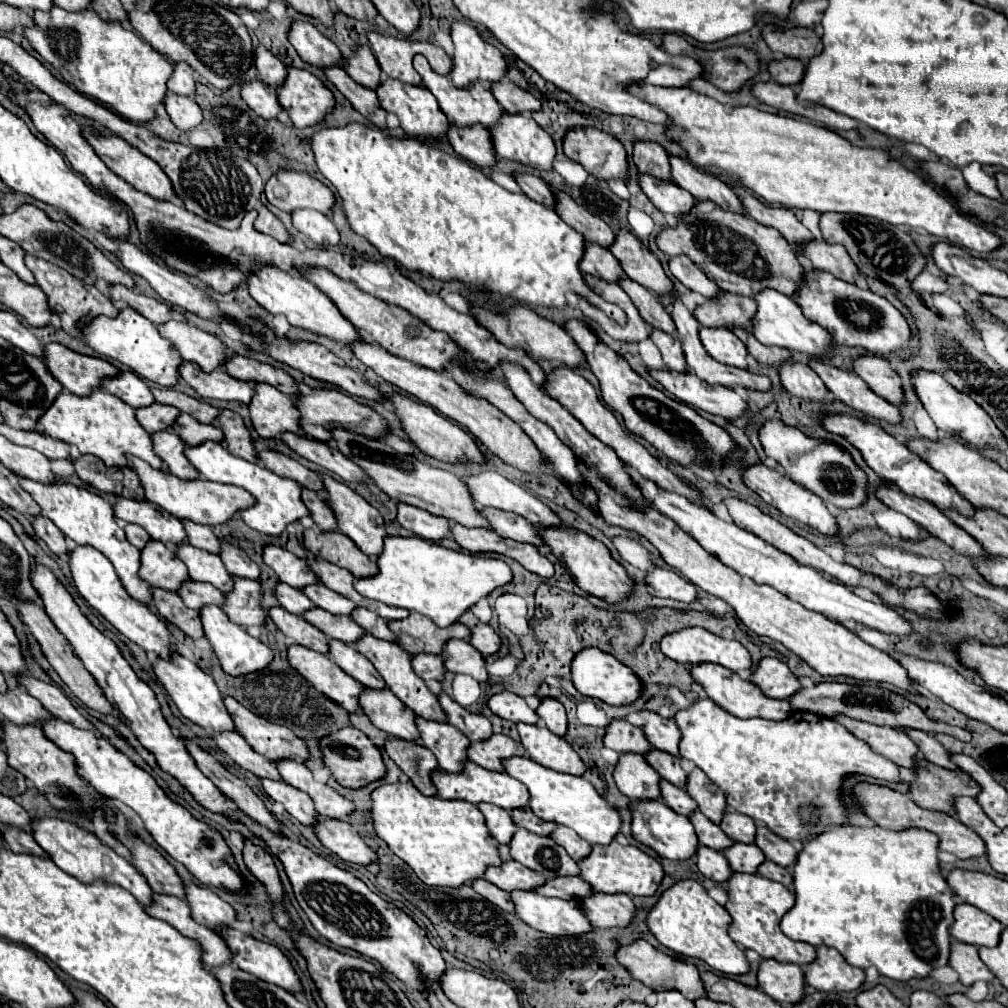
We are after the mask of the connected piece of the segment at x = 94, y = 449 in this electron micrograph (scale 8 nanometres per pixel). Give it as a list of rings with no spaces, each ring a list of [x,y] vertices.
[[[96,390],[90,396],[74,396],[70,392],[62,392],[54,404],[46,410],[46,414],[38,422],[38,432],[48,434],[56,440],[62,440],[66,444],[78,446],[82,454],[92,454],[100,458],[108,468],[112,466],[130,466],[126,456],[138,456],[146,460],[150,466],[164,470],[164,462],[154,456],[154,442],[152,434],[148,434],[136,420],[134,408],[118,400],[116,396],[108,394],[106,390]]]

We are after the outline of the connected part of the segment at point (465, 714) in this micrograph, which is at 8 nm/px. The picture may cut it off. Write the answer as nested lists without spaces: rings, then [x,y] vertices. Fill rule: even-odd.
[[[444,692],[438,696],[438,700],[448,716],[448,722],[452,726],[456,726],[462,734],[466,734],[472,742],[482,742],[492,736],[492,724],[488,718],[484,718],[482,714],[468,712],[466,708],[462,708],[458,702],[454,702]]]

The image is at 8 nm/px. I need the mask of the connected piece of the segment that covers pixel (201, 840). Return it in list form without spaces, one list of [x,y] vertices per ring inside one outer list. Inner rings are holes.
[[[62,718],[42,720],[42,732],[60,750],[70,752],[74,756],[78,774],[90,786],[94,786],[102,796],[120,800],[126,806],[130,806],[142,818],[146,830],[154,836],[158,846],[164,848],[174,860],[182,862],[202,884],[212,888],[226,888],[232,892],[238,892],[244,888],[244,880],[236,864],[226,862],[226,858],[230,858],[228,856],[230,850],[224,838],[216,830],[210,830],[204,822],[196,820],[184,806],[172,802],[148,772],[144,772],[134,762],[130,762],[106,738],[96,736],[96,732],[76,728],[64,722]]]

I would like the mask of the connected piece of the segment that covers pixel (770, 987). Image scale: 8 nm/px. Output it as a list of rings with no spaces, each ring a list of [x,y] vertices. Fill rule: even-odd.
[[[762,960],[758,970],[758,984],[770,998],[784,1006],[804,1000],[804,970],[796,964]]]

